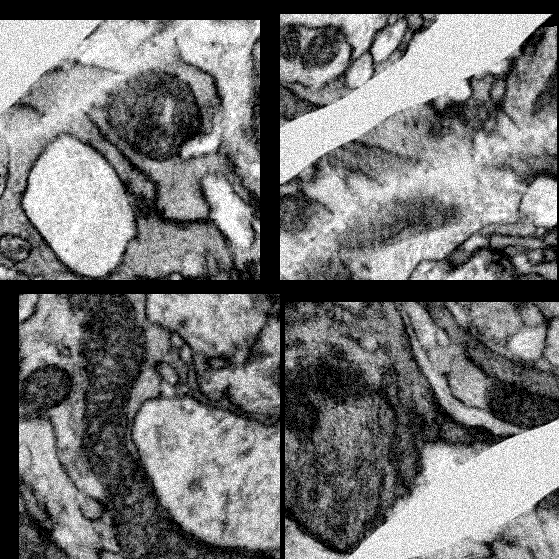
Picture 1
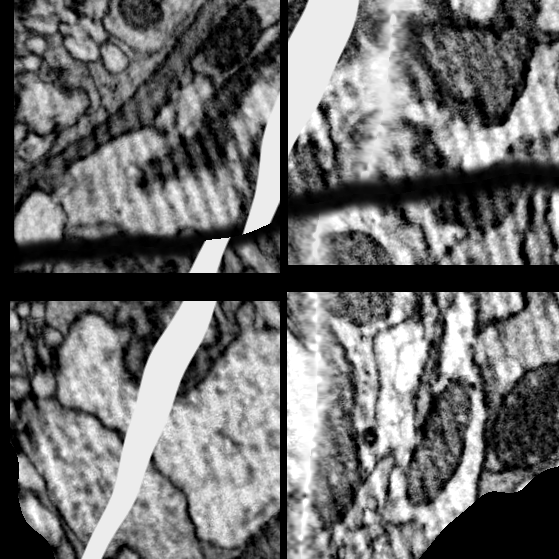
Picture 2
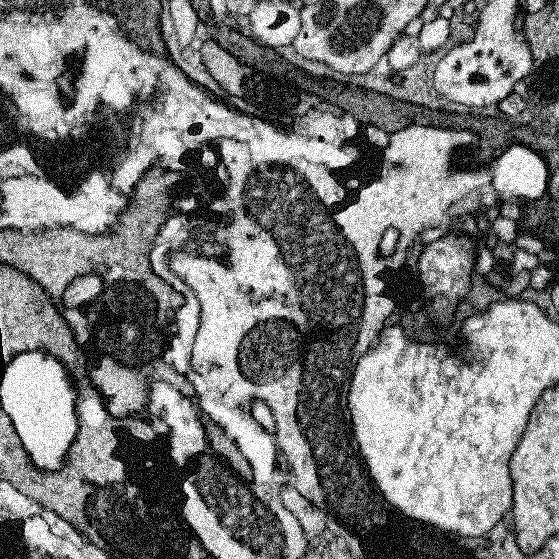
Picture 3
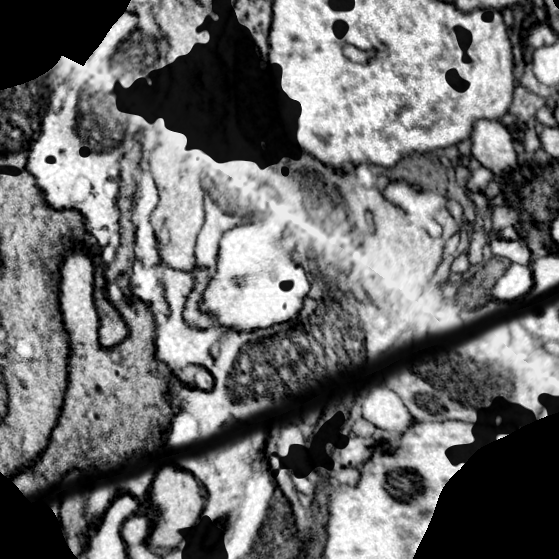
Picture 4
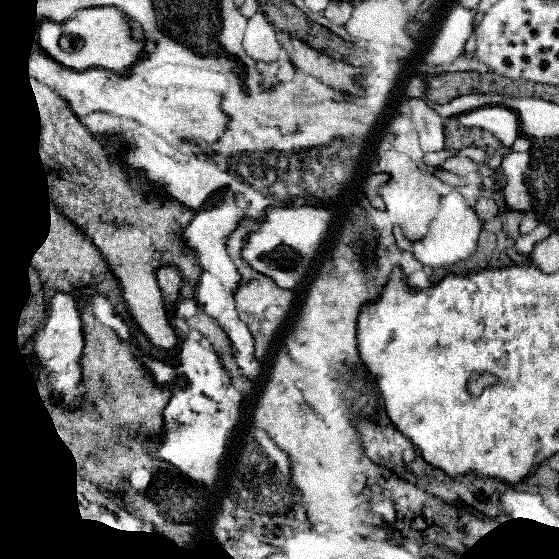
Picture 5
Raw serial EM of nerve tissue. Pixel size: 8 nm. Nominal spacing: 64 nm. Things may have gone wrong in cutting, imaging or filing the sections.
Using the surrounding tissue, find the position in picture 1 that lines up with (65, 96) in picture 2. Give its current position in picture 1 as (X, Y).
(455, 116)

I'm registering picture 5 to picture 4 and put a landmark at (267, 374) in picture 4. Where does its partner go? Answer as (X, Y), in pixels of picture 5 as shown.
(290, 176)

